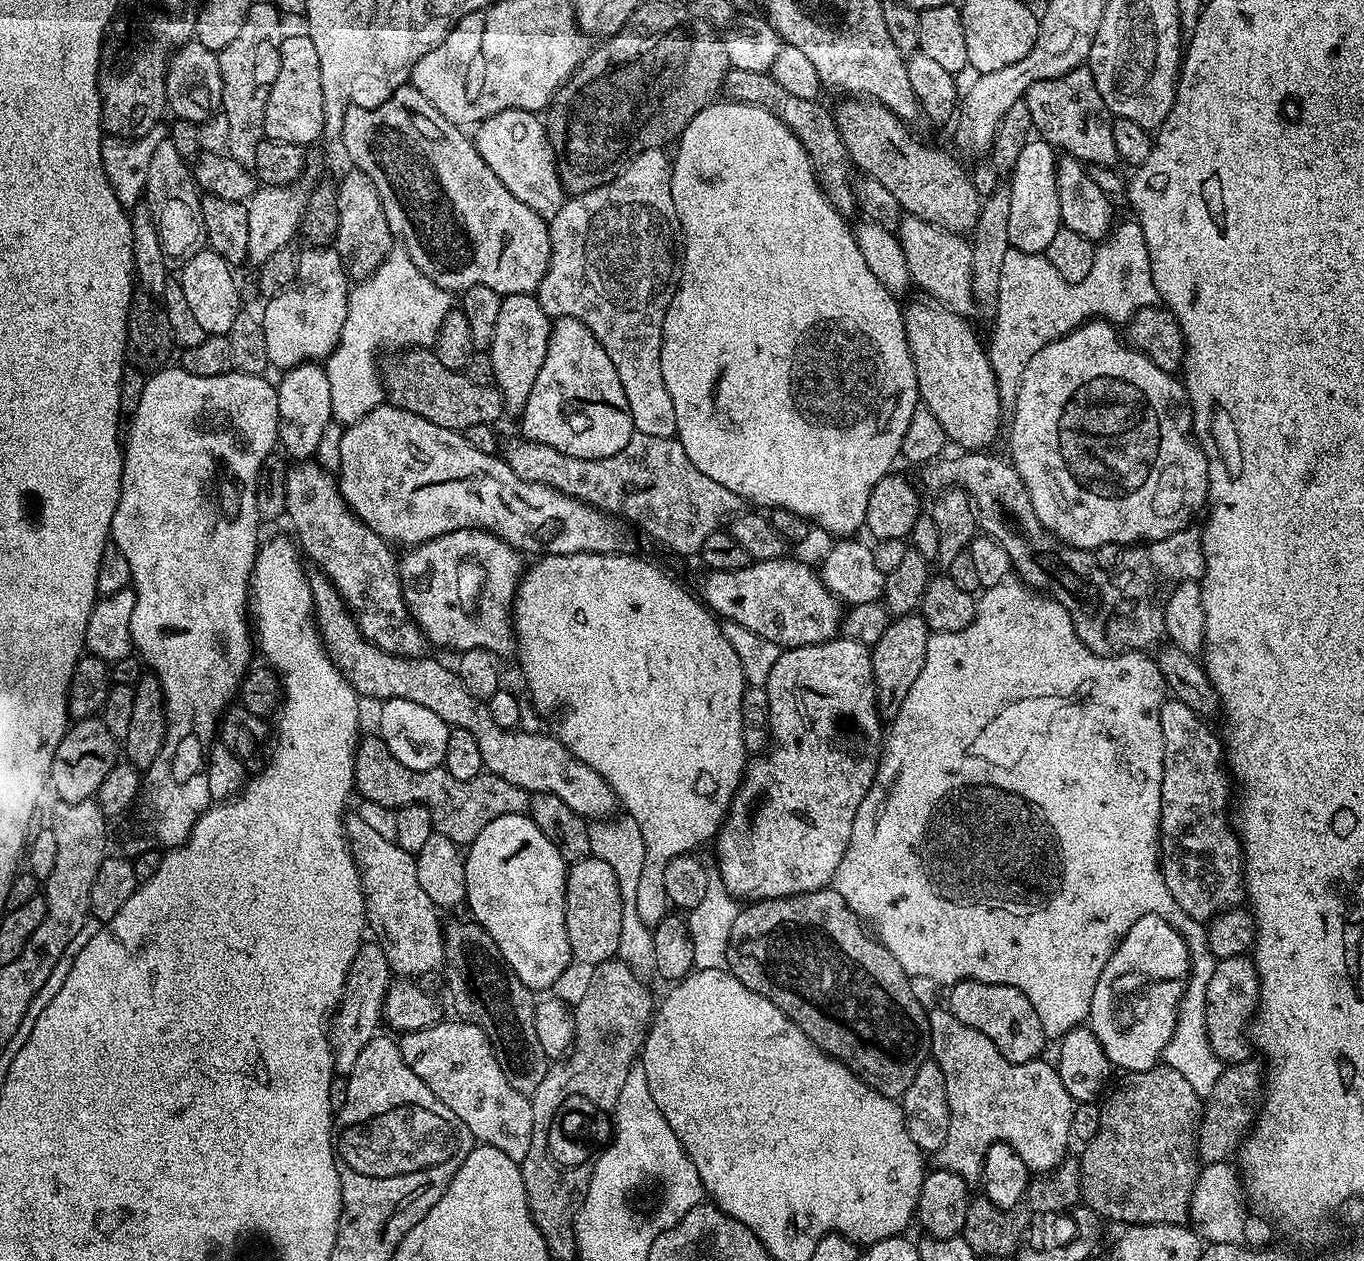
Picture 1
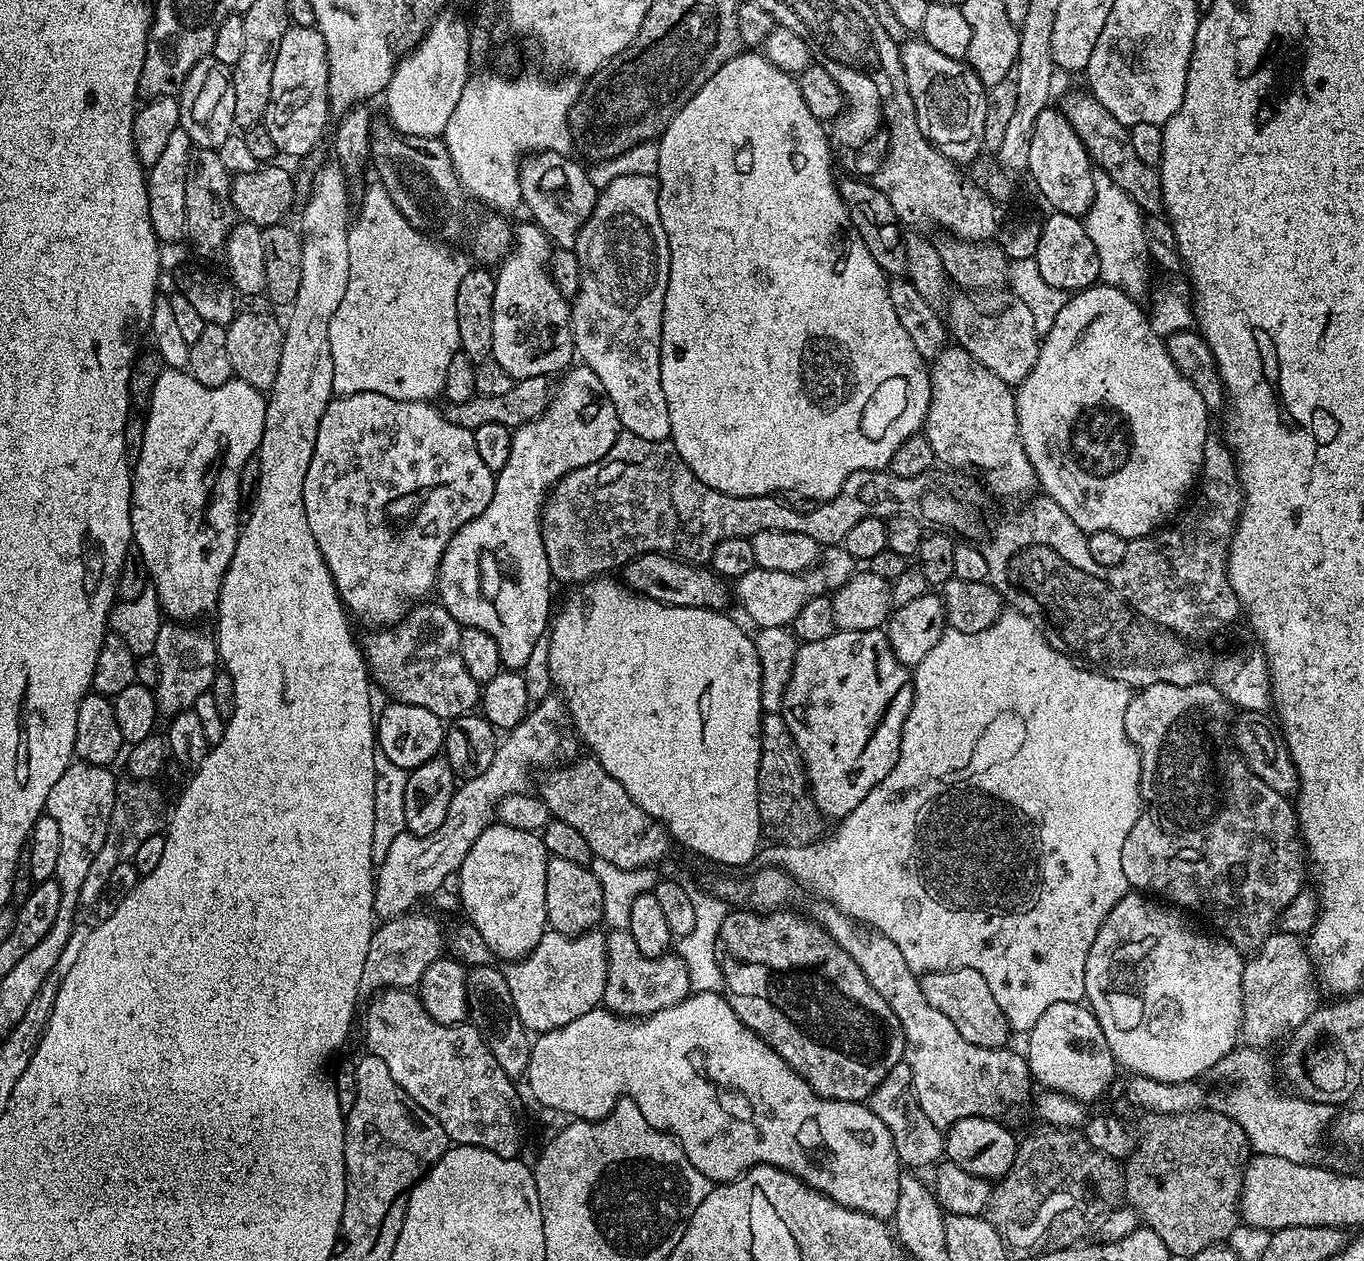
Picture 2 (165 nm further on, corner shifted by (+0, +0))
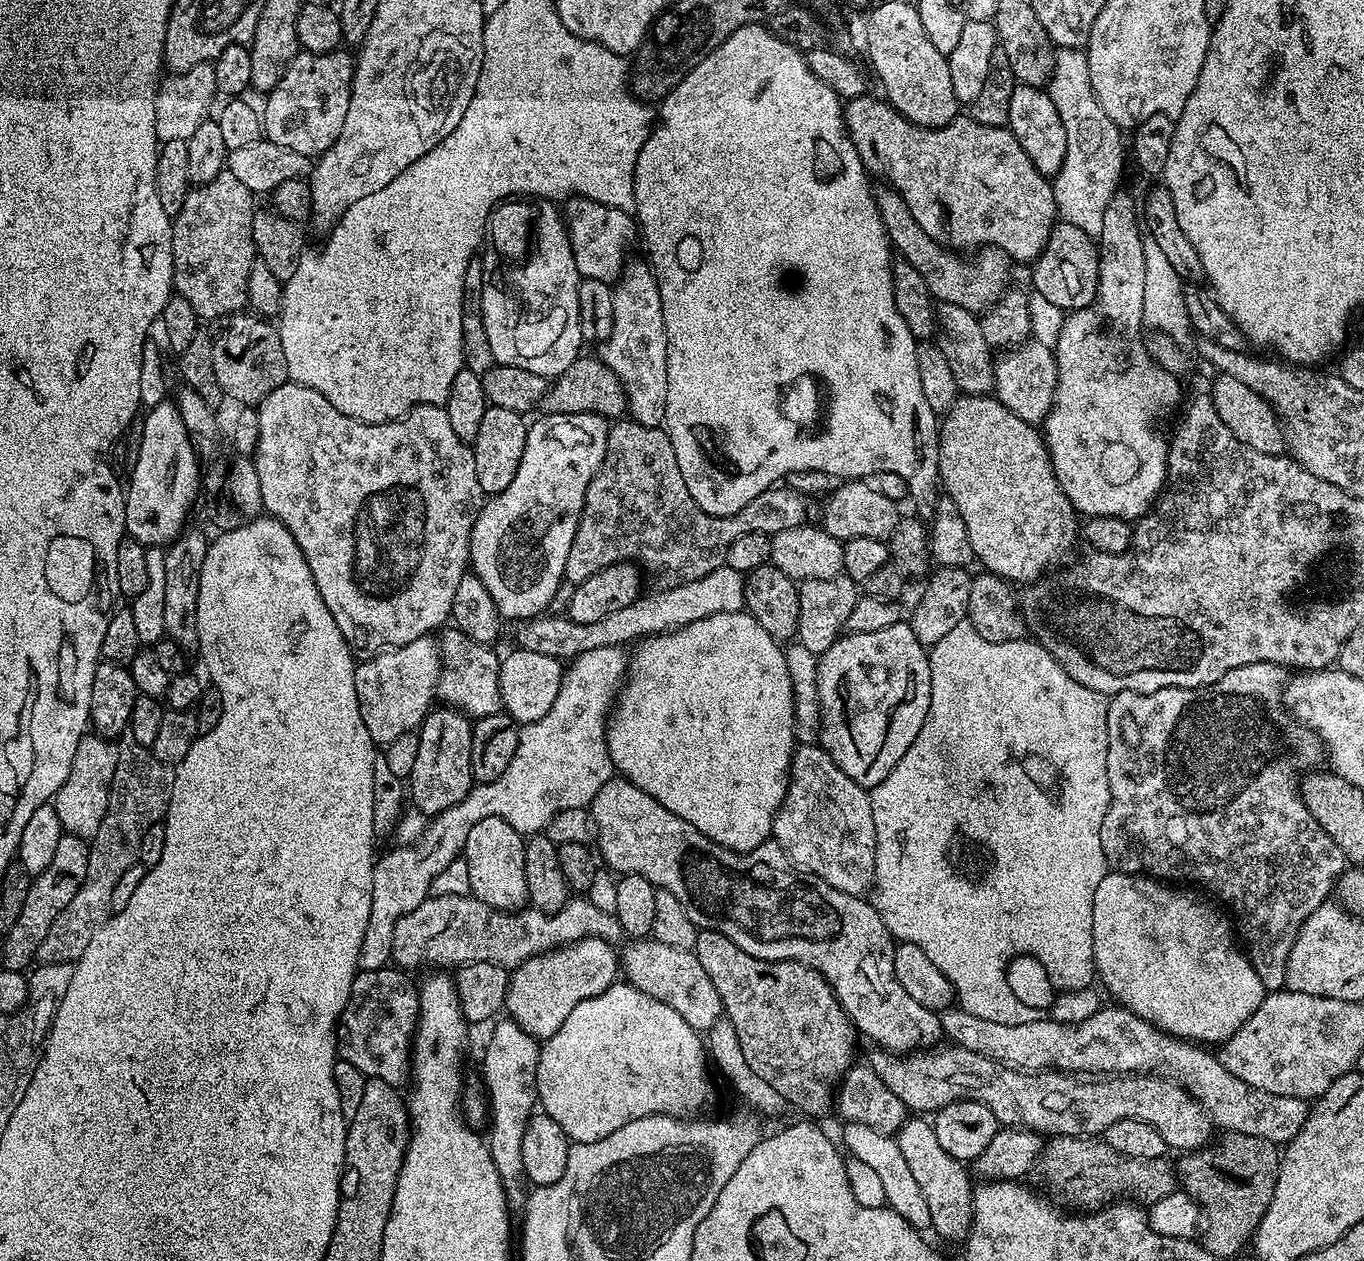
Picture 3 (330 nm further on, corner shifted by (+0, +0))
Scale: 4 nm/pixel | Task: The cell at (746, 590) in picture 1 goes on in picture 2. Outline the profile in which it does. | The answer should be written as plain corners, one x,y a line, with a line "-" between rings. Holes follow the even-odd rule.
647,552
636,556
623,565
623,572
622,580
627,587
641,596
649,596
650,599
663,604
720,610
725,607
723,604
730,600
730,592
725,581
717,576
711,567
667,556
664,552

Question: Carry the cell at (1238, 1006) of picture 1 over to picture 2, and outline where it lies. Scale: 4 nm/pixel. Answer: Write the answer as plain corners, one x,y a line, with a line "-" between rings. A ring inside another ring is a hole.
1283,930
1273,931
1259,952
1247,957
1242,974
1242,1022
1240,1034
1245,1045
1267,1049
1271,1040
1287,1037
1321,1003
1318,977
1305,941

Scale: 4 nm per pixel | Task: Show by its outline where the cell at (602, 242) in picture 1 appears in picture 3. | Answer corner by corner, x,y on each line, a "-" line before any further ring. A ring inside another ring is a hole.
643,259
625,263
620,279
612,289
614,298
614,326
610,334
599,345
598,355
604,364
614,370
614,374
624,383
624,392
628,396
627,415
642,426
659,428
666,414
666,326
662,318
662,302
656,274
651,263

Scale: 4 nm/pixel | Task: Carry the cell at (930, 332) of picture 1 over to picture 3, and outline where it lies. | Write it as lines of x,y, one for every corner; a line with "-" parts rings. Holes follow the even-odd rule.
967,394
957,395
954,406
943,413
940,429
940,483
947,499
954,501
962,513
962,519
966,521
966,530
970,533
970,546
974,546
974,554
981,569
987,570
1000,576
1009,582
1016,580
1036,580
1047,568
1052,568
1071,548
1072,543
1078,540
1078,513
1075,506
1066,498
1062,486
1058,486
1058,478
1052,469
1052,459
1048,457
1048,447
1044,444
1044,437
1033,425
1026,423
1018,414
1006,410
1002,402
995,395
985,394
982,396
970,396

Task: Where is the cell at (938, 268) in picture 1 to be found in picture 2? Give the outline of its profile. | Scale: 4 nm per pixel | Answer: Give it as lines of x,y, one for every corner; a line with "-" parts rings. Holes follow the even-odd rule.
953,295
946,308
946,327
951,339
961,348
965,348
986,370
994,370
1002,382
1009,386
1018,386
1034,370
1034,362
1038,362
1038,350
1041,337
1034,330
1034,317
1030,314
1030,306
1015,298
1000,313
980,312
980,308
971,300
971,295

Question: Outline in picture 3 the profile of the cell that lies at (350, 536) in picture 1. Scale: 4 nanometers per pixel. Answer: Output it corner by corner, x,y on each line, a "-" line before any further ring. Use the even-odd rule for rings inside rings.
454,626
445,627
439,633
438,643
440,646
440,682
436,685
437,697
447,707
454,708
469,718
489,716
501,711
501,657
495,656
489,645
479,644
466,638
466,634
462,634
462,630

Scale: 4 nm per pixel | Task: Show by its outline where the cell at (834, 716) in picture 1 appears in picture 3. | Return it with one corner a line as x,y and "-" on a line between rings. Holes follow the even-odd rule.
901,622
886,626
886,630
848,632
841,635
830,646
830,650
819,653
818,702
820,704
820,726
818,740
834,758
834,762
863,788
877,788
898,766
898,758
910,750
914,738
928,721
932,701
932,679
930,662
925,645
918,642
911,623

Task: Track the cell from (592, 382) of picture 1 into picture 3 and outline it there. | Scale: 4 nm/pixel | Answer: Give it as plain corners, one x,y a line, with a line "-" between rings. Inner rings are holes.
593,412
582,414
544,414
541,420
531,421
526,450
522,450
522,462
518,474
506,486
504,492
485,499
474,522
474,530
468,547
470,571
482,578
482,586
490,590
490,598
498,606
505,621
523,622
549,611
548,603
556,596
564,580
566,558
578,530
582,506
586,502
586,490
594,474
602,466
608,449
609,421

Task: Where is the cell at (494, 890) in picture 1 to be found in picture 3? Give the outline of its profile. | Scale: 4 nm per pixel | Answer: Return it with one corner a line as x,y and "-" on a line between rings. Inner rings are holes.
482,818
482,822
474,822
470,834
466,834
462,857
469,867
469,886
475,899
486,902
491,908
499,908
502,912
525,907
528,891
524,841
525,837
502,818

